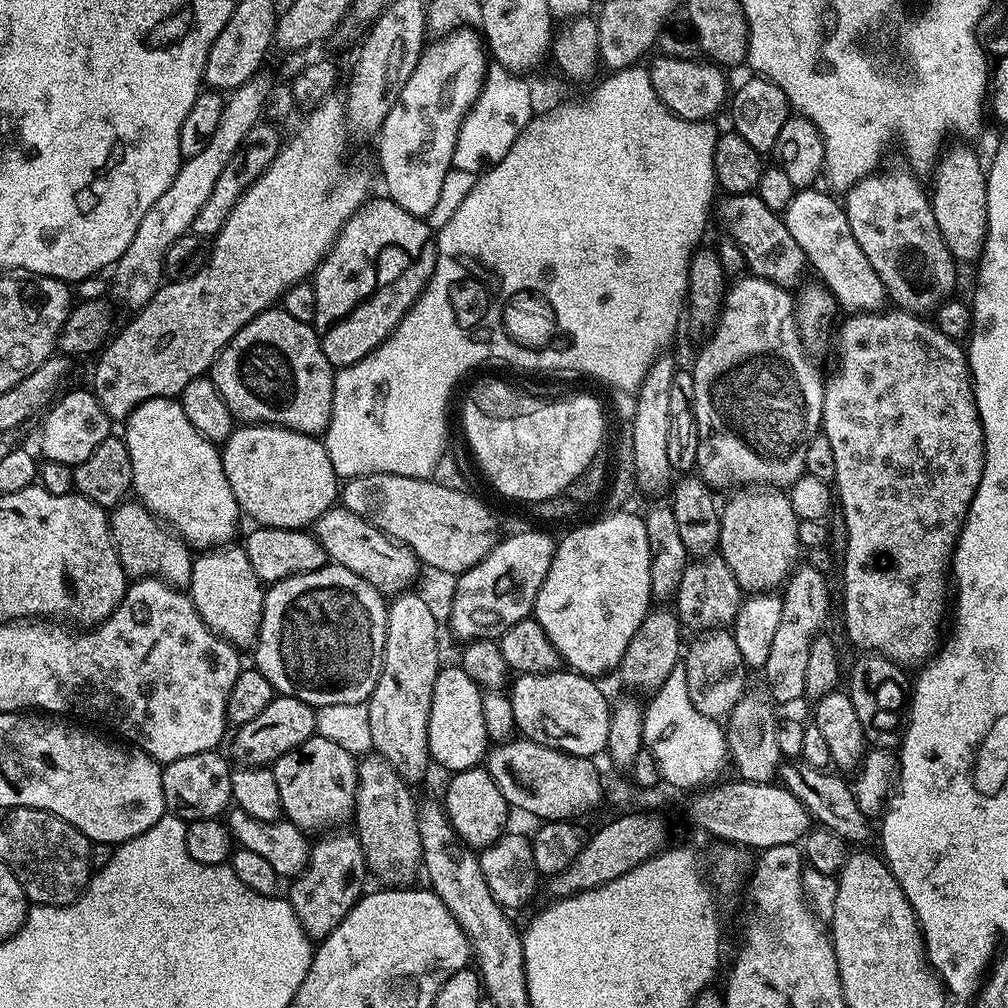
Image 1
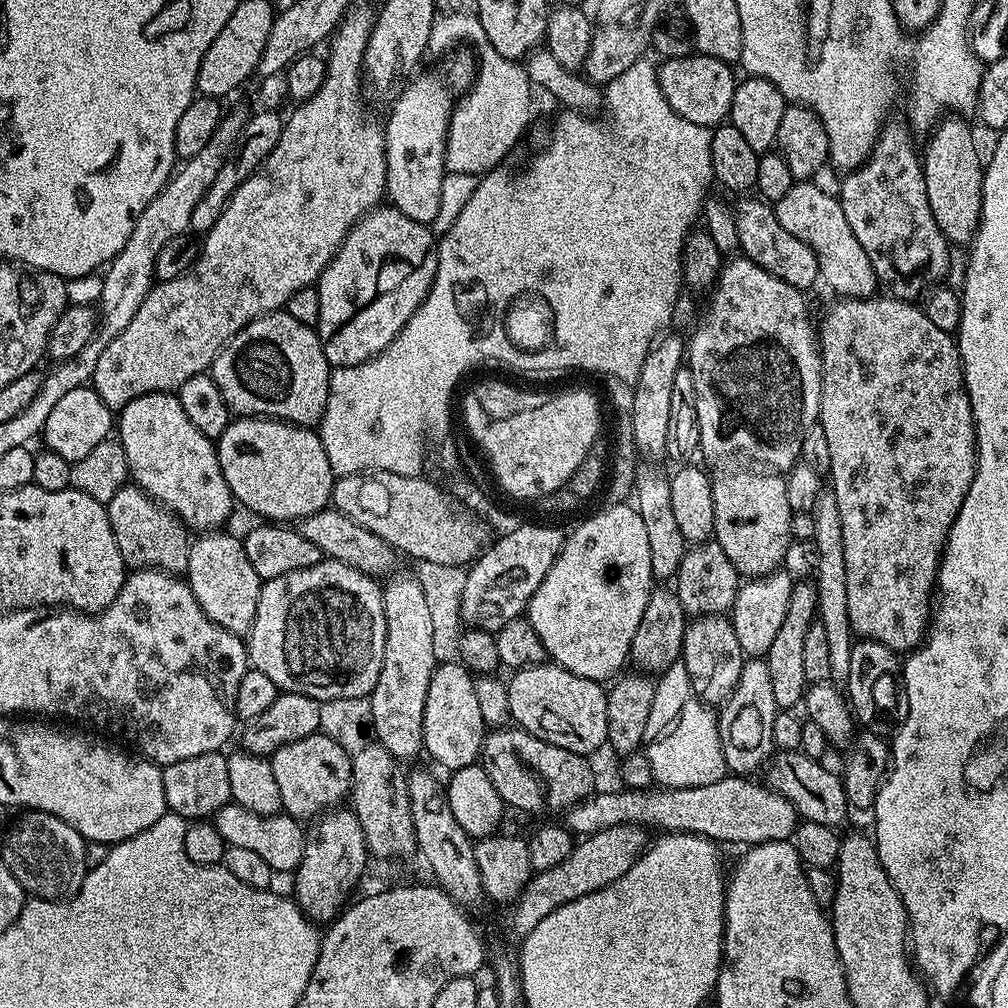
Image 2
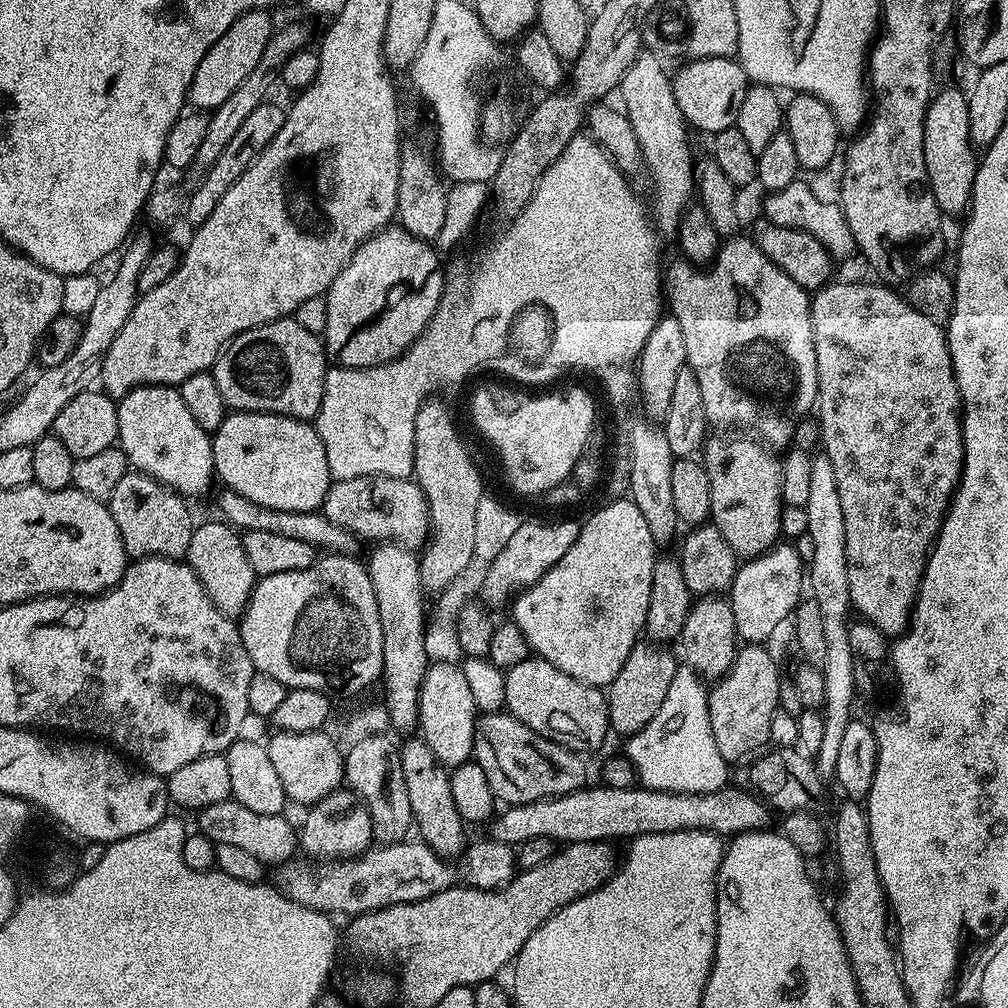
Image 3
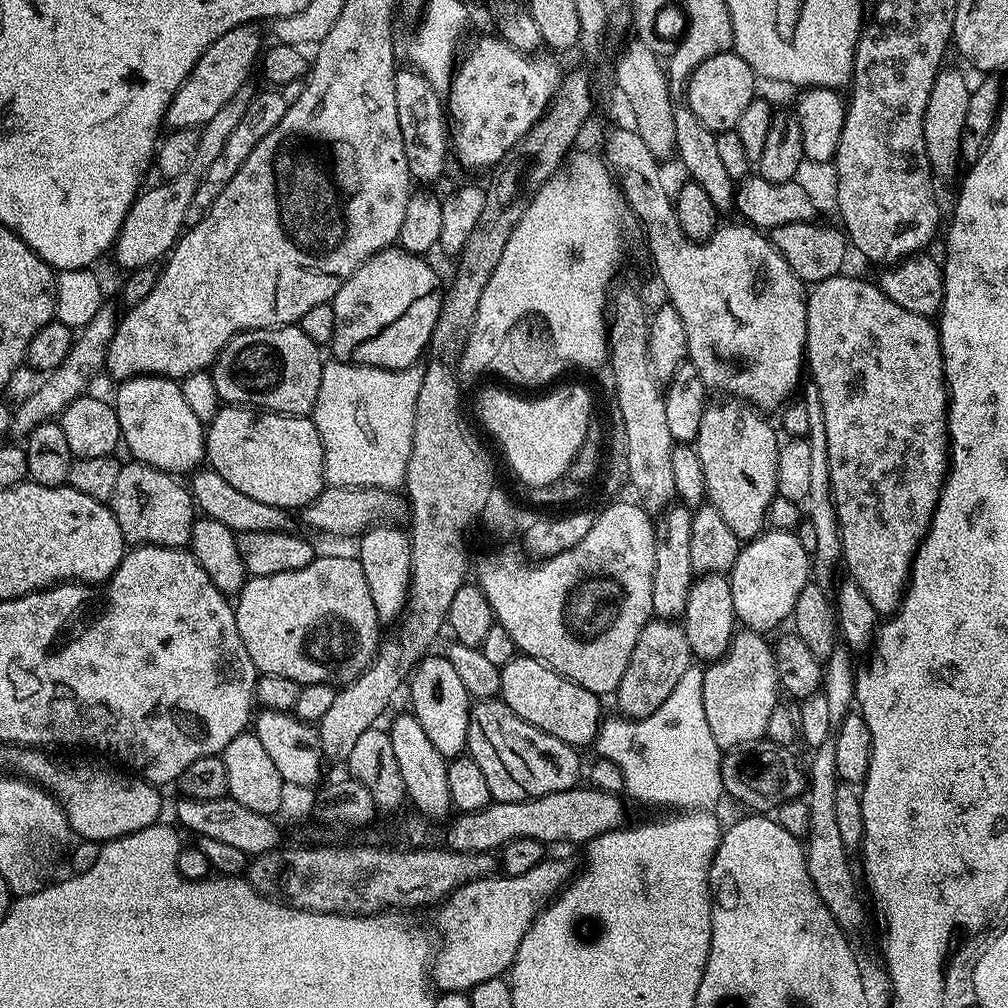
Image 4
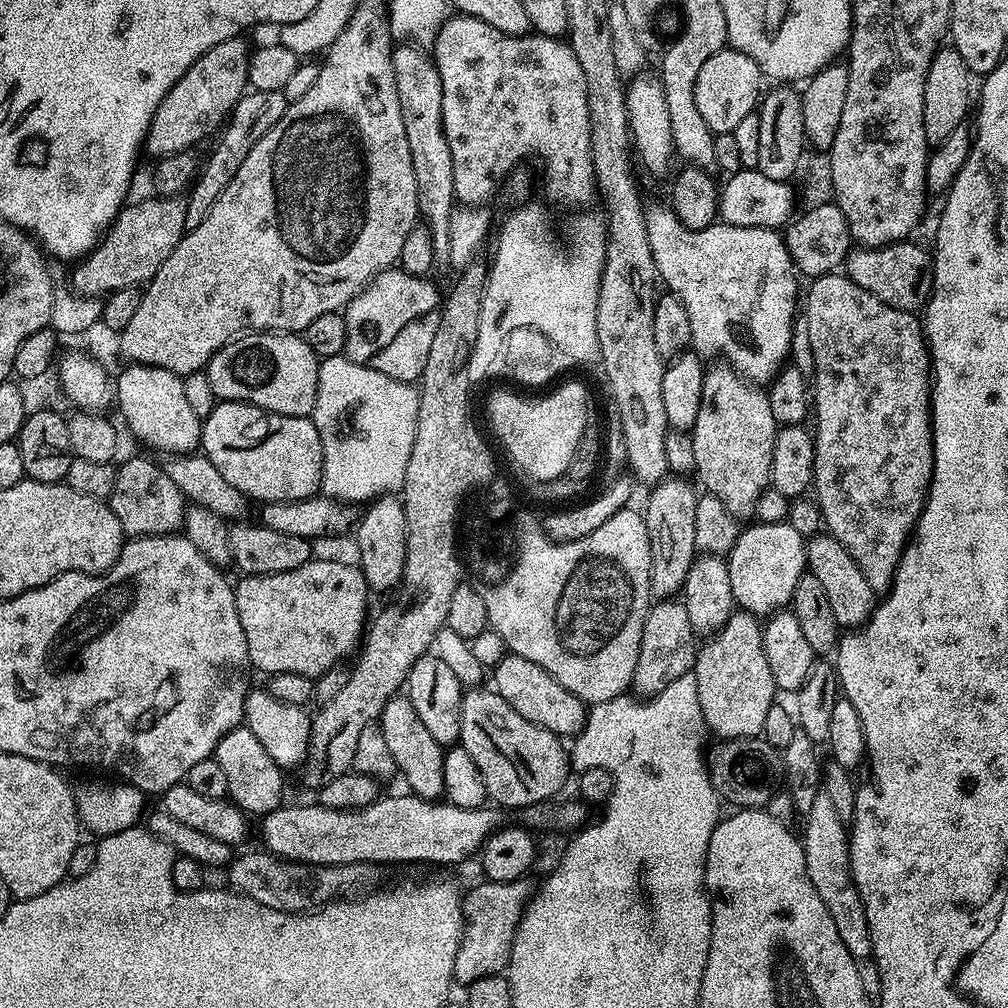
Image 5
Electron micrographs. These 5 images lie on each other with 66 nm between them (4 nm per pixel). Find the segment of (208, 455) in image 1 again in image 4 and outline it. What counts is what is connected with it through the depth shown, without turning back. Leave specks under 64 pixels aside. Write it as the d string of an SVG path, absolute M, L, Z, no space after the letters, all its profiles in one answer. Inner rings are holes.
M135 376L133 380L125 380L119 385L114 399L114 407L118 414L118 426L120 427L120 439L123 447L132 451L133 461L149 464L163 472L173 474L191 473L199 469L206 460L206 428L194 413L190 411L190 405L186 398L182 398L182 390L179 383L168 379L167 376Z

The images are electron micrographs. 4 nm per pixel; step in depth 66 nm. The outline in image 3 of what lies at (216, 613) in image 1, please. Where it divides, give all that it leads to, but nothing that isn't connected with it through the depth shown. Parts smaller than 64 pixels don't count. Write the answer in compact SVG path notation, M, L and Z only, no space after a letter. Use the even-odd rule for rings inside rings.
M216 520L209 524L197 523L193 527L186 562L192 567L194 574L198 574L210 602L214 602L214 606L218 606L222 614L239 618L244 614L244 608L258 577L250 566L250 558L246 558L241 533L231 524Z

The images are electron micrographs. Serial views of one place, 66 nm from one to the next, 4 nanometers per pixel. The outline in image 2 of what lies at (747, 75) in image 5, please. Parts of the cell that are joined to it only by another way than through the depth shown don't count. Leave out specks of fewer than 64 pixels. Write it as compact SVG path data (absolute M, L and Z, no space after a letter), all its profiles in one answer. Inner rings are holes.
M689 54L665 59L657 67L656 77L666 102L679 116L686 118L686 122L714 129L717 125L723 125L732 115L732 103L738 83L738 76L732 71L733 65L724 60Z

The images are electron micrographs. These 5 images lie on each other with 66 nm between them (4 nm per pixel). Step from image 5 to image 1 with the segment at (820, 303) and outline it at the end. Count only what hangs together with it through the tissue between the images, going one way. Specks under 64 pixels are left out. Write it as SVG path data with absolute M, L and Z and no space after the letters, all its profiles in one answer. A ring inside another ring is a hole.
M881 310L878 312L862 312L859 314L849 315L848 321L844 325L841 323L838 328L838 344L840 340L840 365L836 368L836 373L832 378L828 378L824 385L824 422L822 425L822 434L826 438L830 438L830 446L834 450L834 470L836 471L836 479L834 481L834 492L838 497L838 508L844 511L844 532L848 535L848 545L844 548L844 628L848 640L853 649L859 650L861 653L877 652L878 655L893 660L895 664L901 666L909 666L908 664L923 665L936 655L942 644L942 635L940 636L940 627L944 624L944 611L950 608L950 565L952 563L952 554L956 551L956 543L960 537L960 531L964 529L964 520L968 516L970 510L970 502L974 502L974 494L978 490L978 482L982 482L982 470L984 469L984 431L982 430L982 422L978 414L978 406L976 405L976 395L972 389L972 372L968 369L968 357L965 349L961 347L955 340L951 340L942 334L936 327L935 323L928 324L923 315L914 312L905 312L903 310Z

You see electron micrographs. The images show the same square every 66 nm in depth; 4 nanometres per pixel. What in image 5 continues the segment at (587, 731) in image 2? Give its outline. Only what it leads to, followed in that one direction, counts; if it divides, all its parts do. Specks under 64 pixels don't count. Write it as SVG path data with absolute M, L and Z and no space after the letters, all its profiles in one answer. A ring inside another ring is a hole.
M506 654L502 662L496 664L494 675L494 691L506 698L506 702L510 702L510 706L514 706L514 710L518 710L518 714L526 718L526 722L534 722L534 726L542 726L561 738L575 737L584 727L584 701L570 694L570 690L566 690L566 686L562 686L553 676L546 674L542 666L534 666L534 662L526 662L526 658L521 656Z

